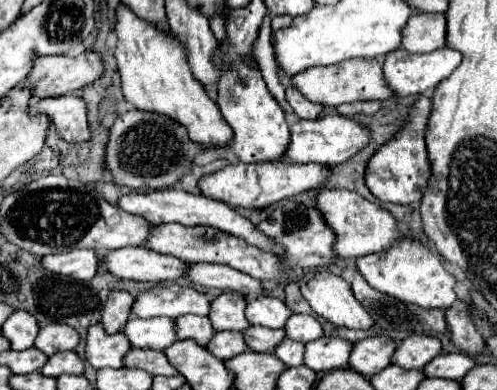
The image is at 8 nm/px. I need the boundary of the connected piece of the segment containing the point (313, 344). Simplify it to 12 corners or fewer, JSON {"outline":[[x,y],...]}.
{"outline":[[319,337],[305,345],[313,371],[347,367],[351,343]]}

